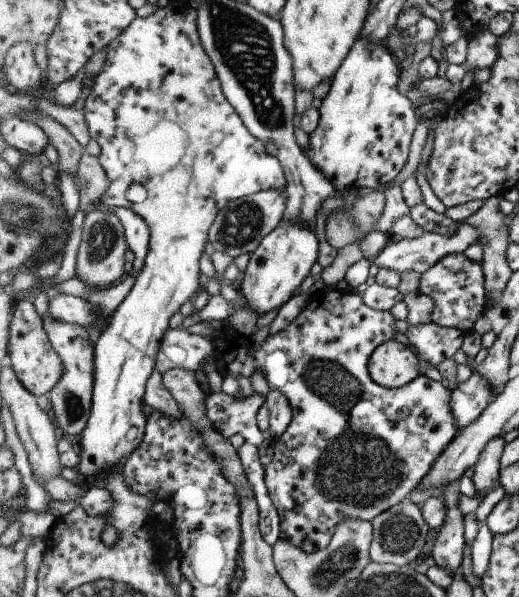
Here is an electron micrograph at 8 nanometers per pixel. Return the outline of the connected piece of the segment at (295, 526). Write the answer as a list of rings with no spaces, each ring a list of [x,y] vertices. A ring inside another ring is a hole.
[[[340,286],[329,294],[321,292],[313,297],[310,300],[310,304],[302,311],[302,314],[287,329],[278,334],[270,334],[263,344],[253,351],[250,349],[250,344],[244,345],[244,347],[237,347],[234,350],[228,346],[228,342],[225,342],[224,339],[214,338],[212,334],[205,336],[204,334],[192,335],[169,331],[162,339],[162,355],[158,355],[158,357],[160,357],[160,363],[162,363],[162,357],[166,357],[166,361],[168,363],[171,361],[175,368],[182,368],[195,373],[198,373],[198,371],[204,373],[206,367],[210,367],[210,365],[217,369],[217,364],[221,362],[220,351],[225,350],[231,353],[231,356],[228,357],[231,362],[226,364],[226,375],[234,378],[245,377],[252,380],[256,375],[260,374],[268,381],[269,387],[272,390],[280,391],[283,395],[286,395],[293,408],[293,423],[289,426],[286,434],[274,442],[275,455],[269,465],[266,466],[265,483],[268,487],[270,498],[274,505],[276,505],[282,519],[280,540],[289,540],[300,550],[312,554],[332,545],[337,526],[344,518],[355,518],[372,522],[375,518],[378,518],[378,515],[409,499],[412,491],[417,489],[422,481],[426,479],[430,471],[433,470],[433,466],[438,462],[438,459],[445,454],[445,450],[460,433],[456,428],[455,418],[450,406],[453,391],[444,387],[441,381],[435,380],[432,375],[420,376],[414,382],[411,382],[409,386],[400,388],[383,387],[381,384],[373,381],[373,377],[369,373],[370,359],[379,346],[393,339],[394,333],[396,333],[396,319],[391,312],[382,312],[370,308],[364,299],[357,295],[357,292],[348,287]]]

